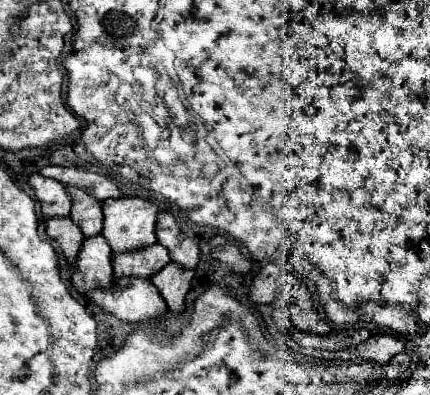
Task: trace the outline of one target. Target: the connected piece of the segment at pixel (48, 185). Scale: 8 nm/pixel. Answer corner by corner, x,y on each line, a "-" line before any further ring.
34,173
34,175
30,175
30,185
36,191
36,199
42,205
44,217
70,215
72,199
60,181
54,181
54,179
42,177
40,173

